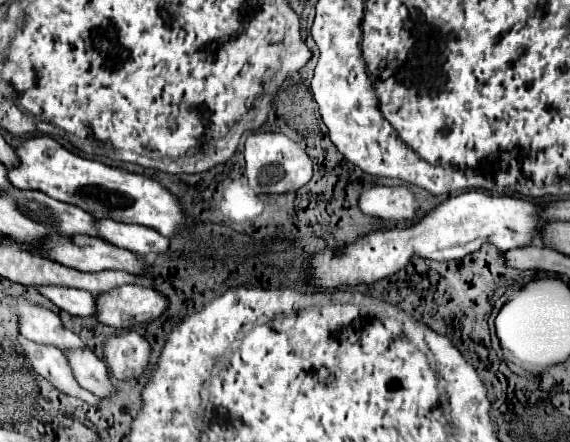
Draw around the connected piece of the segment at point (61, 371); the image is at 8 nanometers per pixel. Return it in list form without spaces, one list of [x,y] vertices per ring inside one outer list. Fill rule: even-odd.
[[[17,336],[17,344],[23,350],[23,356],[27,358],[27,362],[31,364],[35,374],[43,376],[45,380],[49,380],[55,388],[59,388],[65,394],[77,396],[89,404],[97,402],[97,396],[83,390],[73,380],[69,364],[59,348],[53,348],[49,344],[33,344],[33,340],[25,340],[23,336]]]

